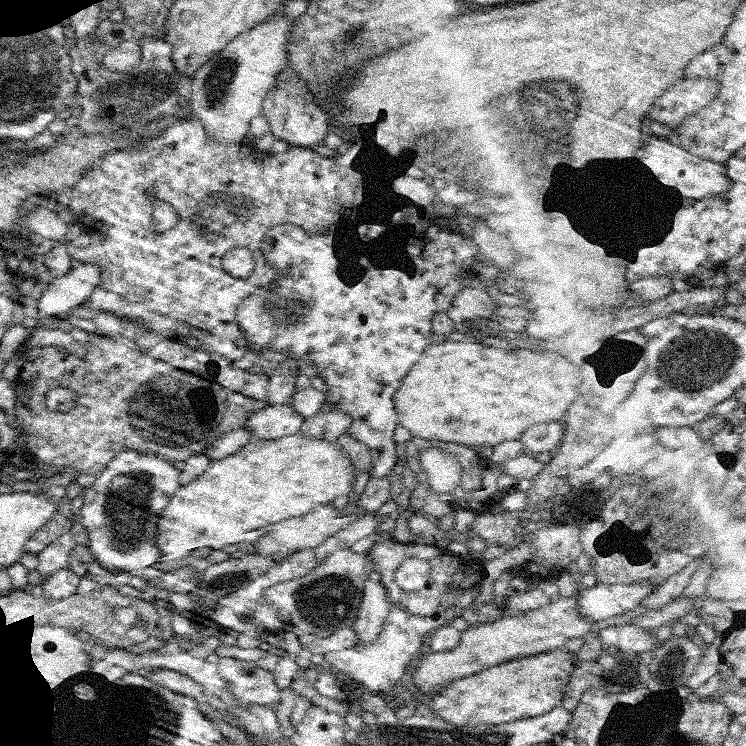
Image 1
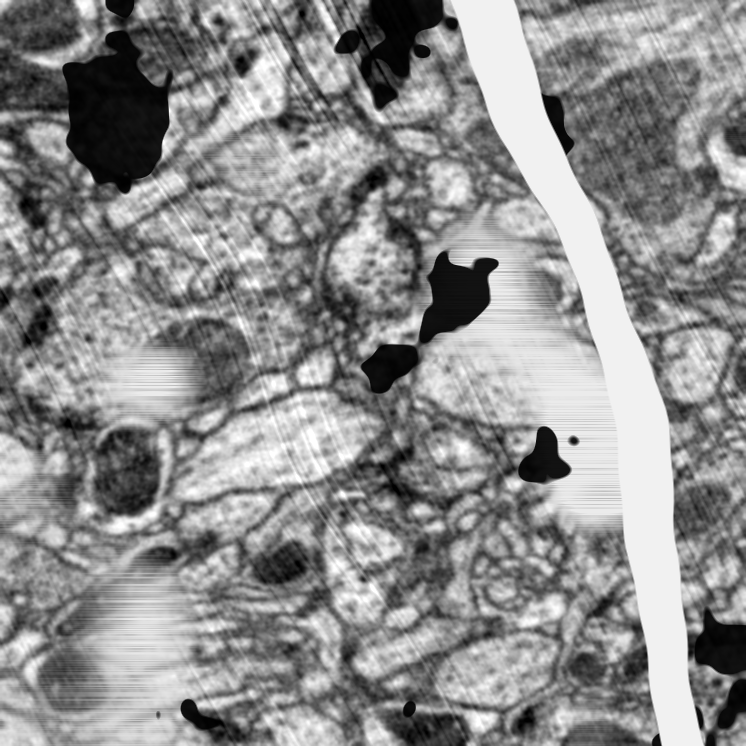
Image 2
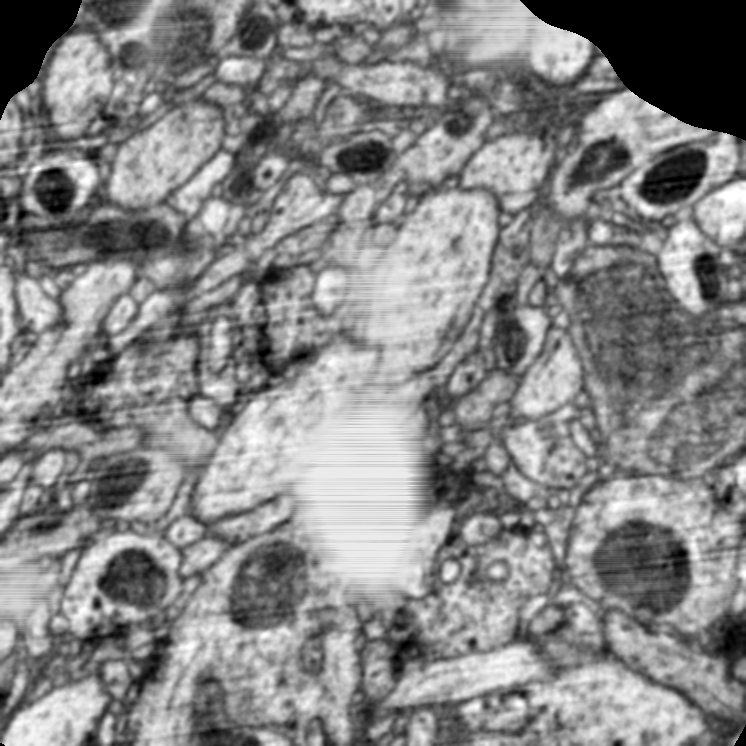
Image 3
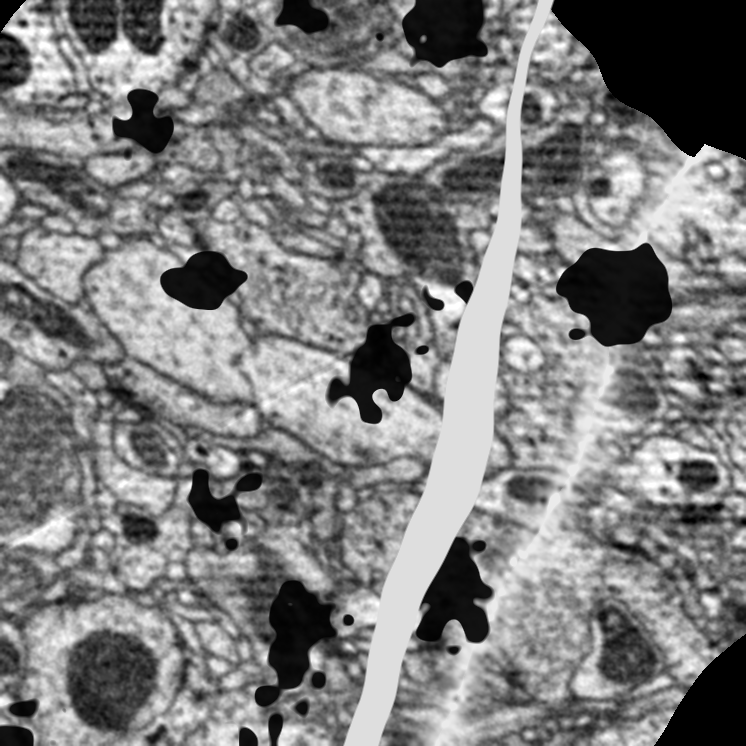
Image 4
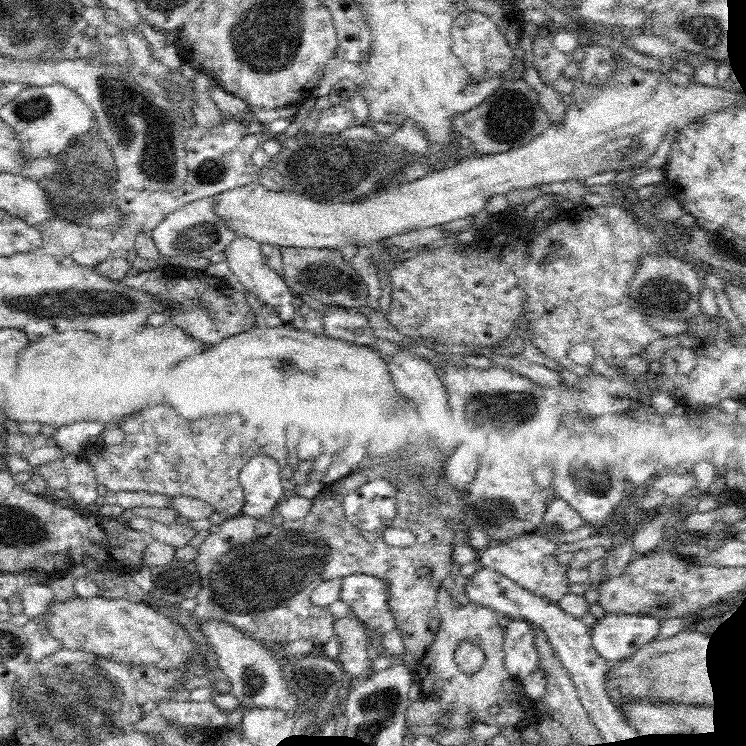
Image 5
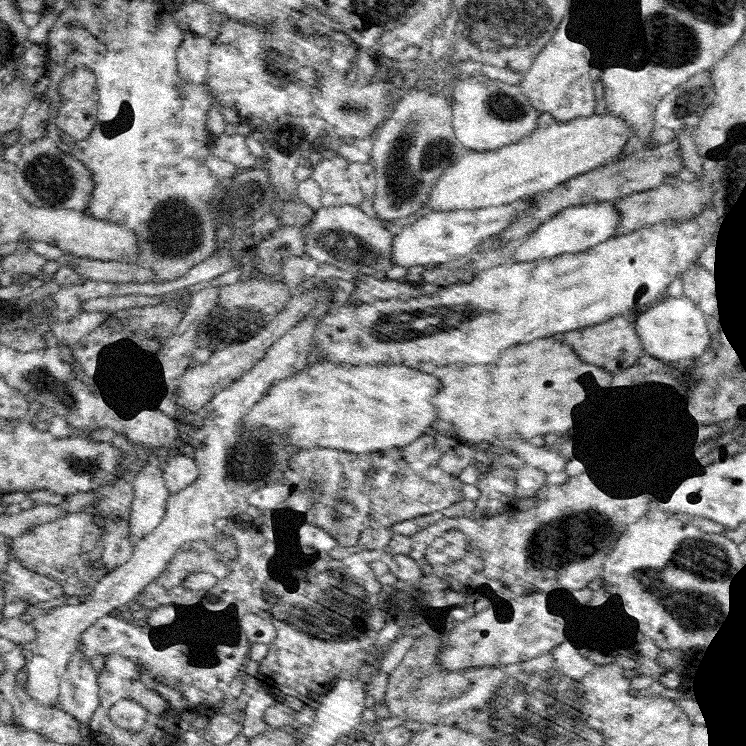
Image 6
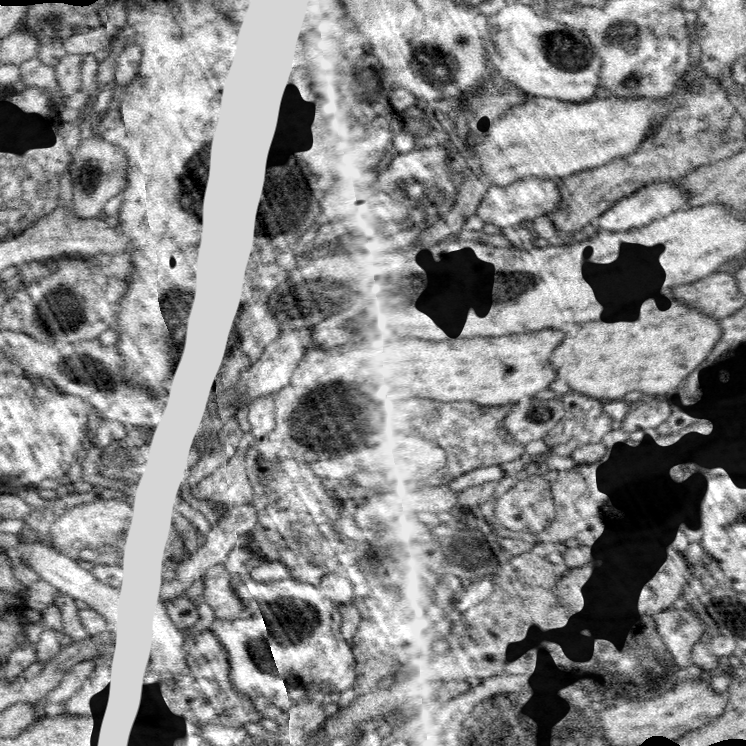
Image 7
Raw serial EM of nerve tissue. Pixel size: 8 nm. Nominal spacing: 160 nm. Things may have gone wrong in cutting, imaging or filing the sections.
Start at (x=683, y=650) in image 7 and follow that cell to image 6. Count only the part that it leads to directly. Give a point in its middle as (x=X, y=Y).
(x=575, y=666)

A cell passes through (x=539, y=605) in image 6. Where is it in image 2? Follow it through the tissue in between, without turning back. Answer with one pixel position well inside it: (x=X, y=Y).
(x=498, y=672)

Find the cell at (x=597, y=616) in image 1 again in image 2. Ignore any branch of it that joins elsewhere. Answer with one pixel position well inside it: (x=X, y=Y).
(x=549, y=607)

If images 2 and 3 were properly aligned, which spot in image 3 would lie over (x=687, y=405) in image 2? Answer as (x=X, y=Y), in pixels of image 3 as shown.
(x=448, y=164)

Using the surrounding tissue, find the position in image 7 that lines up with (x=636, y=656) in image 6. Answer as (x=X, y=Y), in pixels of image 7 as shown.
(x=736, y=619)

